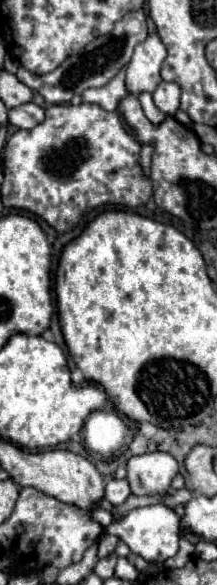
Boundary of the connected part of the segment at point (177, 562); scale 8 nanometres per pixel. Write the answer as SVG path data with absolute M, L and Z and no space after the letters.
M180 540L180 550L178 550L178 554L176 554L174 558L166 560L166 566L168 566L168 568L182 568L182 566L192 558L192 554L194 554L194 544L188 542L188 540Z

